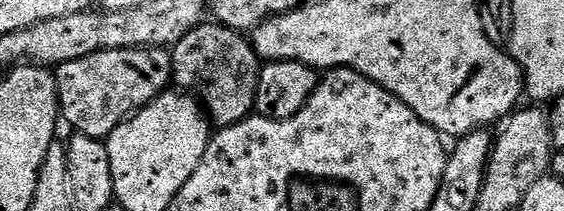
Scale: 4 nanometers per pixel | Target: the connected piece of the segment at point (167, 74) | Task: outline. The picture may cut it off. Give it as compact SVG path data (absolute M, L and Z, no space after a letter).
M118 48L89 54L73 62L58 65L55 81L59 87L59 110L64 121L75 127L81 136L91 136L103 140L127 117L135 115L139 109L156 100L168 87L171 80L171 56L167 48Z

